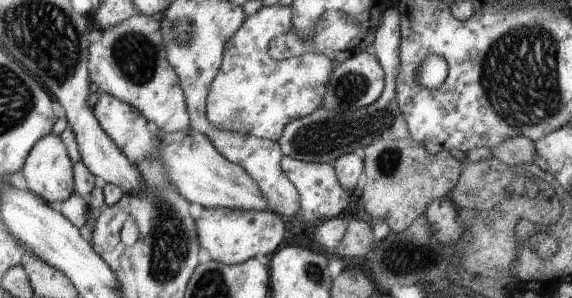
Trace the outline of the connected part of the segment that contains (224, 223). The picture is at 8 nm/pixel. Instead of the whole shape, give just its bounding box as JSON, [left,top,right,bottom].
[195,207,286,265]

